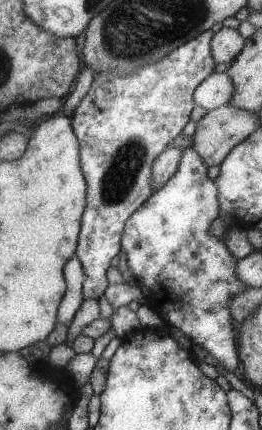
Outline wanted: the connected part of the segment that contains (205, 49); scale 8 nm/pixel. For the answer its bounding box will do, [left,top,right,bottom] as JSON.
[71,29,214,300]

